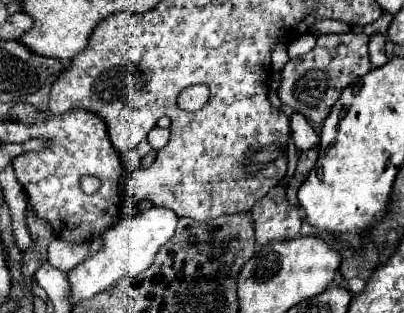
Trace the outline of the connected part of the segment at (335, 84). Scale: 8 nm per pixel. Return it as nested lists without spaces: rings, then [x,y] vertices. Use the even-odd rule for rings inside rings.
[[[352,31],[316,37],[314,49],[308,51],[304,59],[290,59],[282,69],[282,83],[278,89],[280,101],[304,115],[306,119],[322,123],[328,117],[332,105],[340,99],[344,87],[350,87],[370,71],[368,41],[370,37],[366,33]]]

